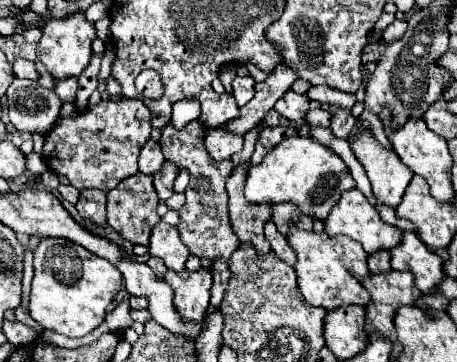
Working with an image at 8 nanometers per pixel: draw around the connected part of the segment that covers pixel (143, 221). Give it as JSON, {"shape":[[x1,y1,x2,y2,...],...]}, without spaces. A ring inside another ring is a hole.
{"shape":[[136,173,134,177,128,177,118,183,114,191,108,191,108,225,120,233,130,243,138,245,148,245,150,231,152,227,160,221,156,207,158,207,158,195,152,185,152,175,146,173]]}

